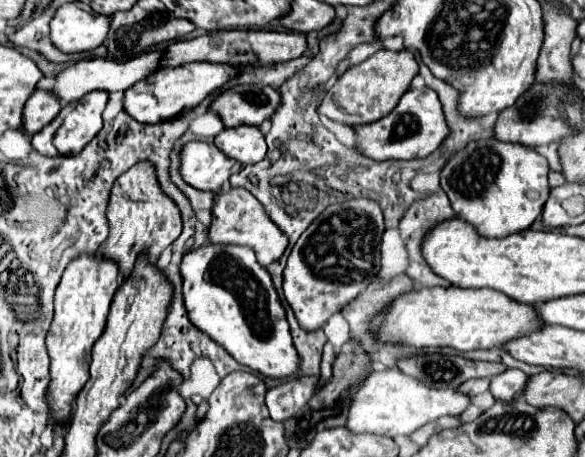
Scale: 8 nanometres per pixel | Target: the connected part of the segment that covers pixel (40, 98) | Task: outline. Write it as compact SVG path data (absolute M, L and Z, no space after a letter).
M35 90L23 108L23 126L27 128L25 132L37 134L59 114L59 110L61 102L57 102L57 98L51 92Z

